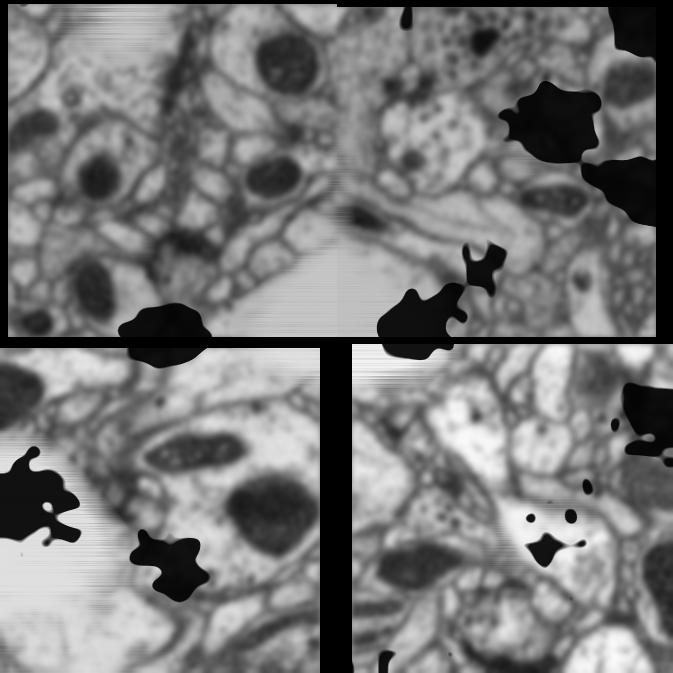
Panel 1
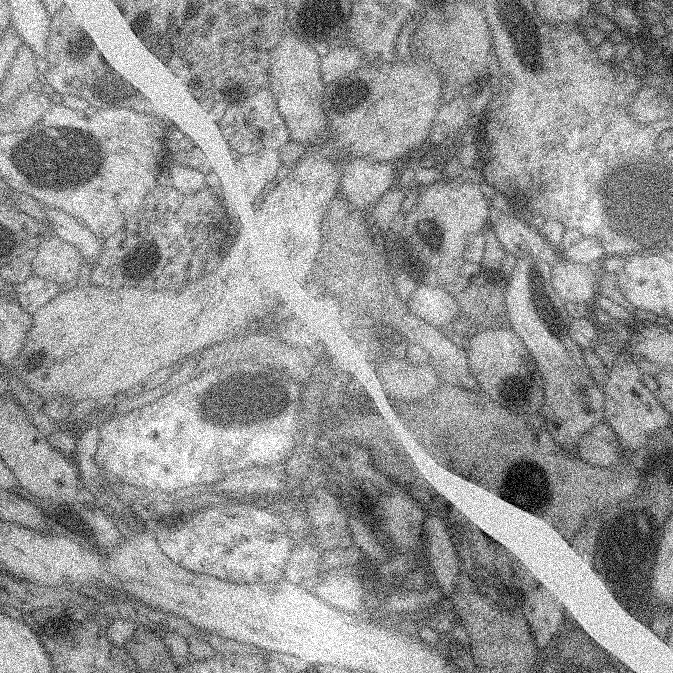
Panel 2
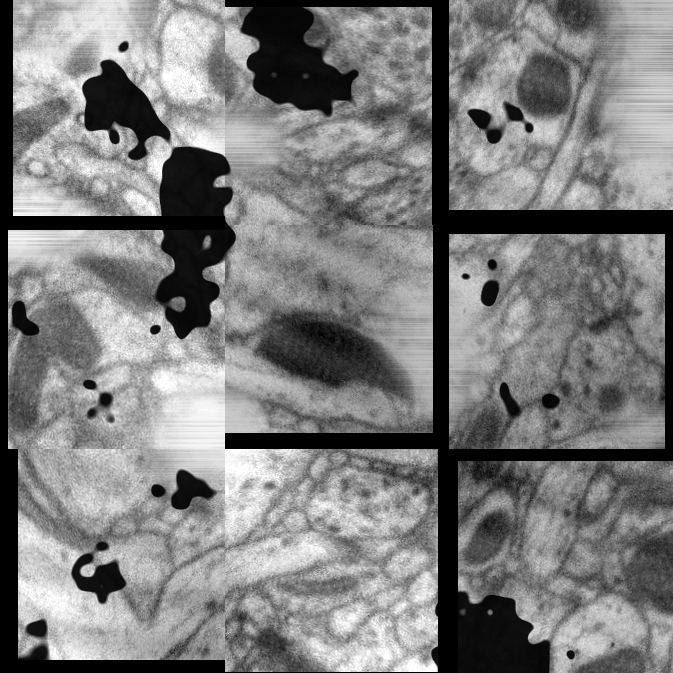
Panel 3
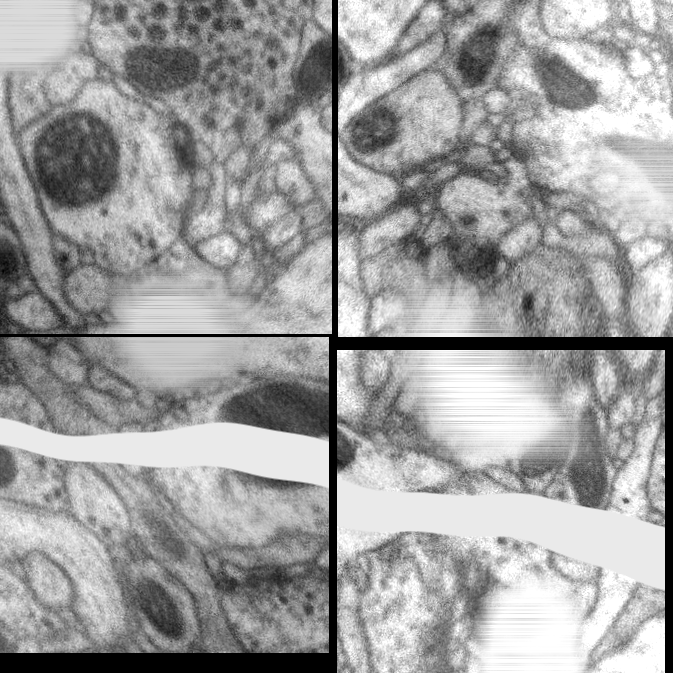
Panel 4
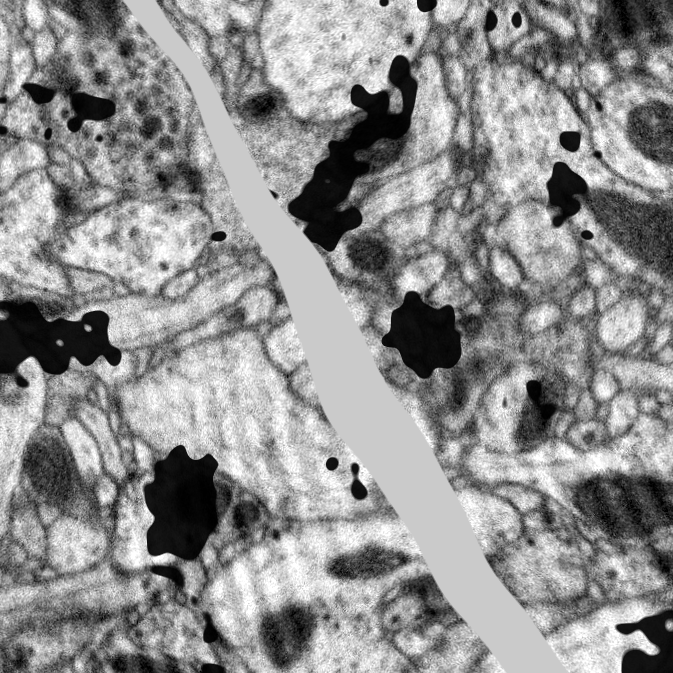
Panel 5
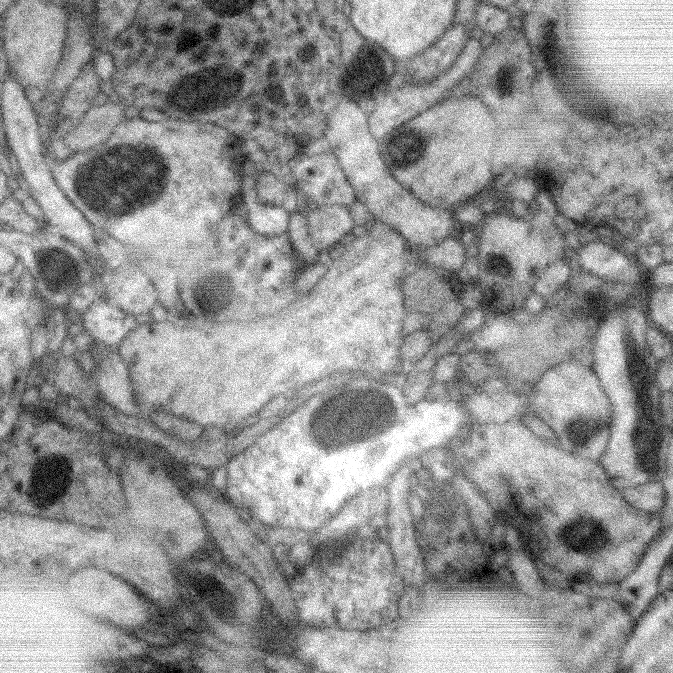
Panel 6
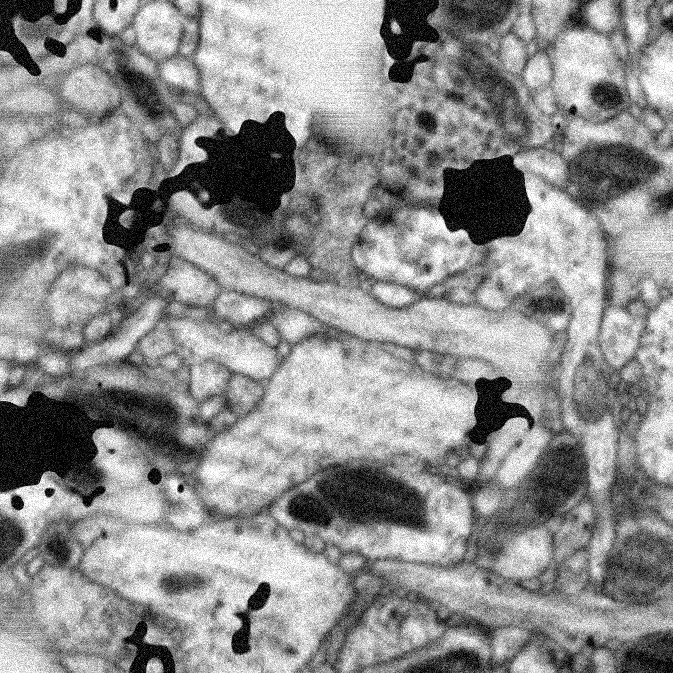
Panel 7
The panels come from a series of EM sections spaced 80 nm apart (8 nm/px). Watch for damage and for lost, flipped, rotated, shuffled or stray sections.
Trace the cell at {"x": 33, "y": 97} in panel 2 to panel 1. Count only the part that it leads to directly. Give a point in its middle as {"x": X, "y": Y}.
{"x": 561, "y": 59}

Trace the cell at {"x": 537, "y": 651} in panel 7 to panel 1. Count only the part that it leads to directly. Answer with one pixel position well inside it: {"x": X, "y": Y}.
{"x": 552, "y": 606}

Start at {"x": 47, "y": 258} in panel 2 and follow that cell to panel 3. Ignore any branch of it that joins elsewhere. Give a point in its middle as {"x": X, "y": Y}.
{"x": 507, "y": 193}

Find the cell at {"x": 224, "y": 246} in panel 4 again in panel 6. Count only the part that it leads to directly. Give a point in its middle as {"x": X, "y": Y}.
{"x": 270, "y": 220}

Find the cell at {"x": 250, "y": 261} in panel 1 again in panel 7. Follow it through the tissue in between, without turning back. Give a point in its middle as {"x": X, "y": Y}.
{"x": 242, "y": 394}

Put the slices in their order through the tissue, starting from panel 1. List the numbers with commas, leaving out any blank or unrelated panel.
1, 5, 7, 3, 4, 6, 2

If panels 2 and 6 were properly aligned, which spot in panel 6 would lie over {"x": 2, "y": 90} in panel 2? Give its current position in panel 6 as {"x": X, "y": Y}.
{"x": 65, "y": 106}

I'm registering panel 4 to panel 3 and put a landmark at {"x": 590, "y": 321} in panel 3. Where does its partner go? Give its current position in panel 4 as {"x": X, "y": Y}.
{"x": 13, "y": 375}

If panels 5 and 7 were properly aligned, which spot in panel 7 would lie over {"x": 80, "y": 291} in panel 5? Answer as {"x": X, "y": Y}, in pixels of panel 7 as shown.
{"x": 487, "y": 288}

